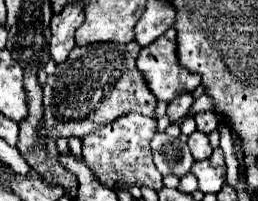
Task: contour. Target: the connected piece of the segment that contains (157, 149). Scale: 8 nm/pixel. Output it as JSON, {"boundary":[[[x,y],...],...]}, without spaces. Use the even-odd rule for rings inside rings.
{"boundary":[[[156,133],[152,139],[152,155],[158,171],[162,175],[186,175],[192,169],[194,157],[186,143],[182,143],[176,137],[170,137],[166,133]]]}

